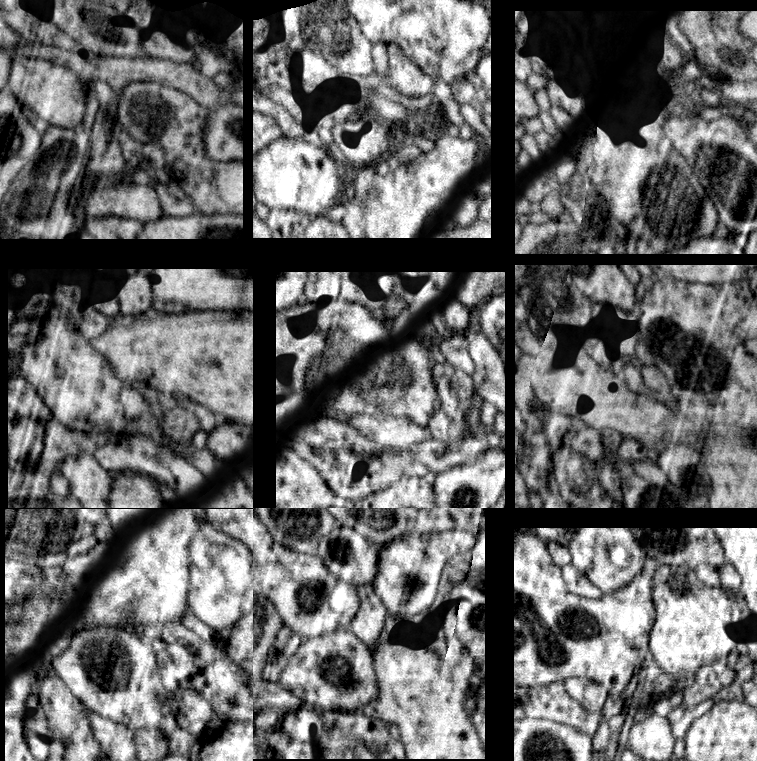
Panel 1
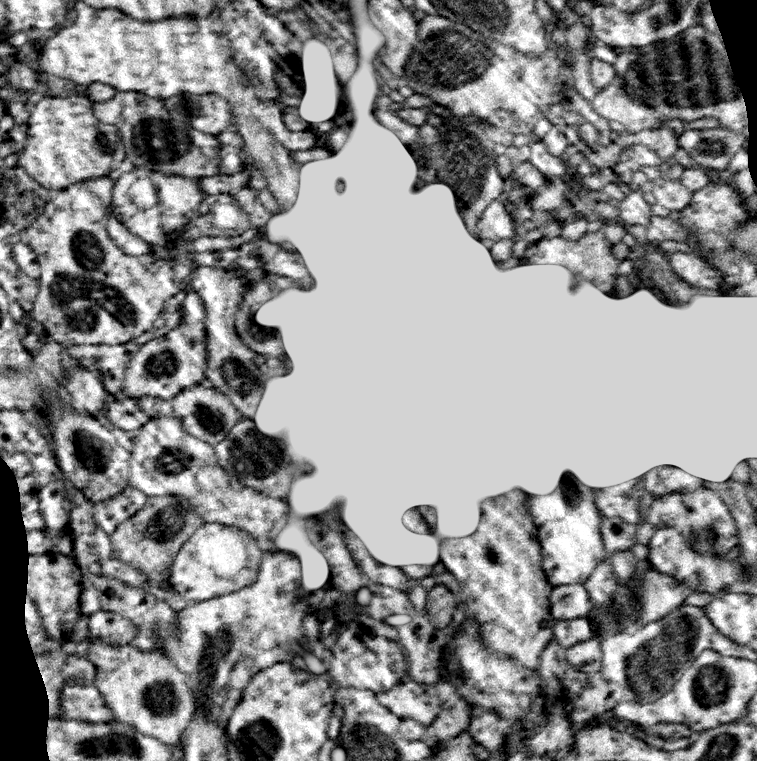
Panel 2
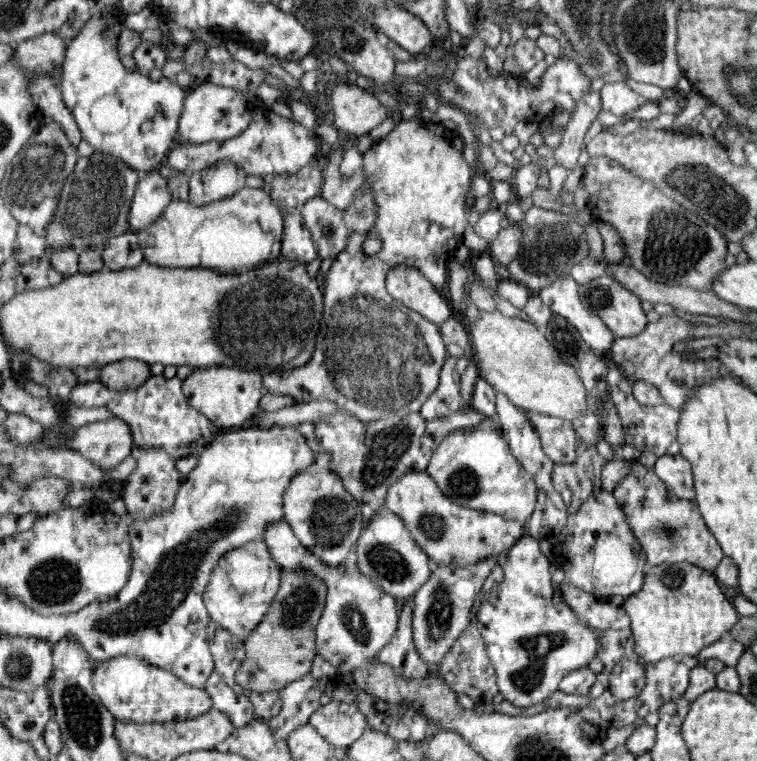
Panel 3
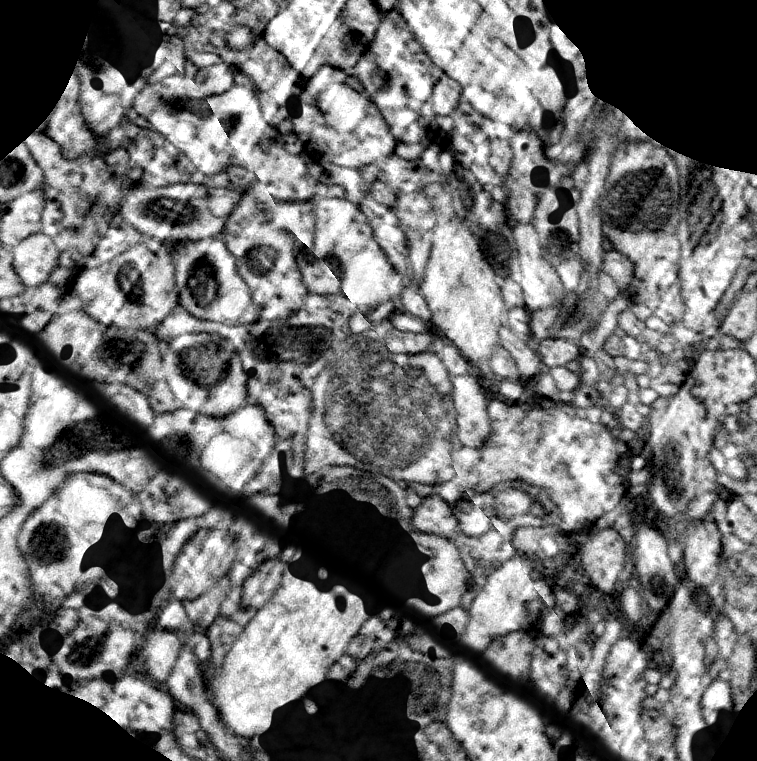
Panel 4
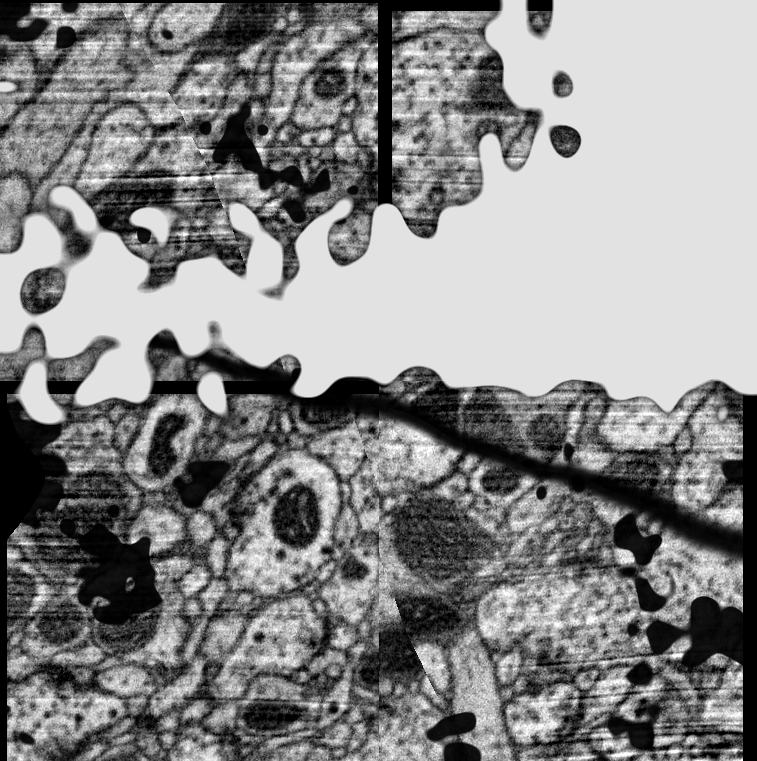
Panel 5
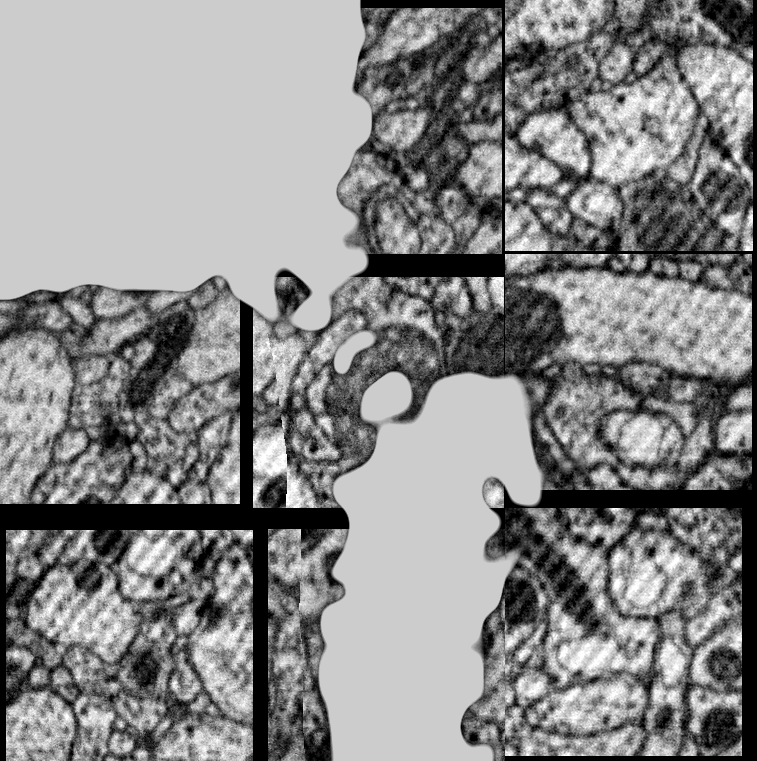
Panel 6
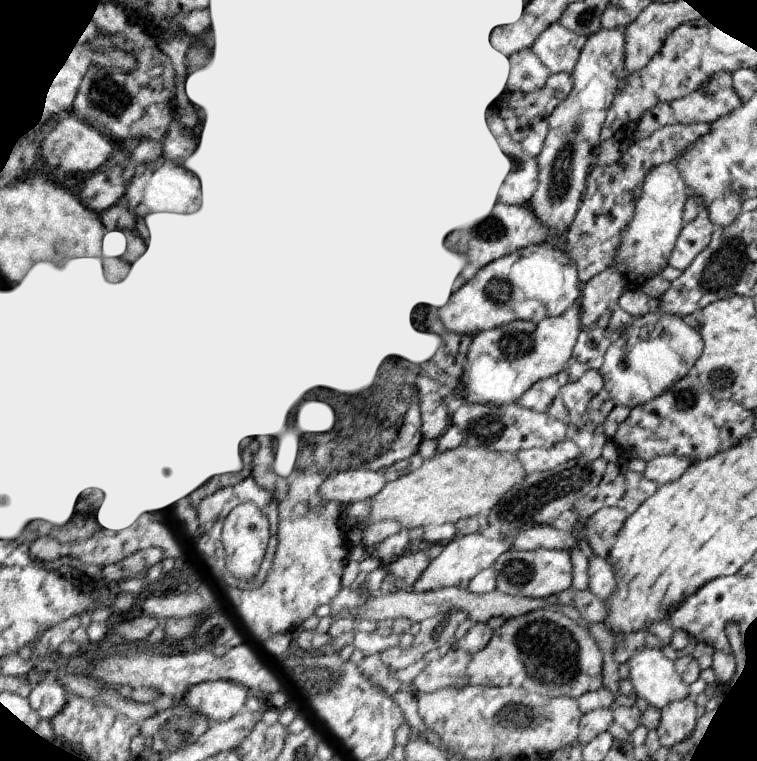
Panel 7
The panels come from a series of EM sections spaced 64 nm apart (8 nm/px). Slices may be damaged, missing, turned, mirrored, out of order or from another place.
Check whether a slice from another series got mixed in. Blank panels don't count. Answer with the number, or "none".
5

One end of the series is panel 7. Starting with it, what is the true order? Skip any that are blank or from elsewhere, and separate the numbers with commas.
7, 6, 4, 3, 2, 1

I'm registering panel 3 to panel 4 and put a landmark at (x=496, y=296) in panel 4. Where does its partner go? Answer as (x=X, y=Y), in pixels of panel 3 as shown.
(x=528, y=327)

